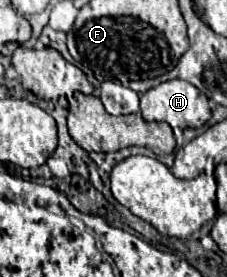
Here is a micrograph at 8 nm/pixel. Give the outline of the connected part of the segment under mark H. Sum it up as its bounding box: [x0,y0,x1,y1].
[140,80,210,128]

